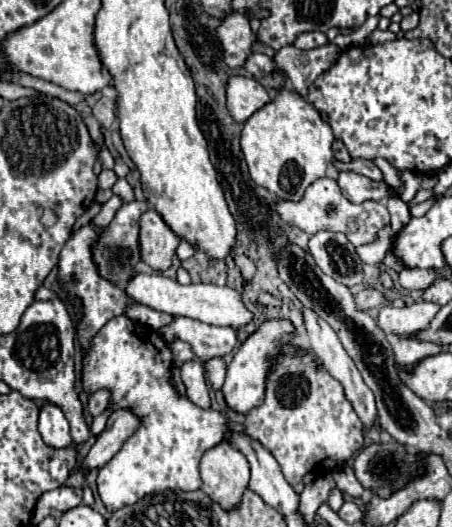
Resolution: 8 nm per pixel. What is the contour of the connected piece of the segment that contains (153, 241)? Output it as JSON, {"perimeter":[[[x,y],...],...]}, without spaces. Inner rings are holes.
{"perimeter":[[[150,207],[140,219],[140,259],[154,271],[166,271],[172,267],[176,247],[180,239],[172,229],[160,219],[160,215]]]}

